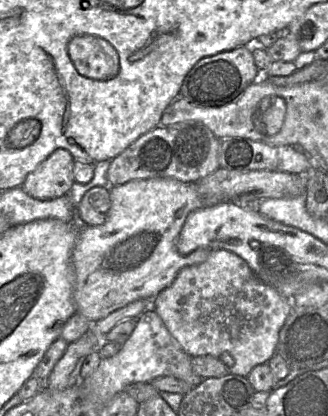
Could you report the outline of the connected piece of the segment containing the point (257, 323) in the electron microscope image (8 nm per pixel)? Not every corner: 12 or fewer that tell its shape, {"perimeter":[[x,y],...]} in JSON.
{"perimeter":[[214,250],[151,300],[190,356],[247,377],[291,299]]}

